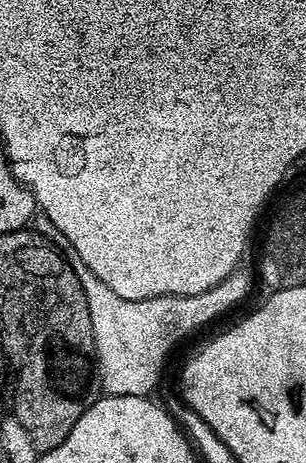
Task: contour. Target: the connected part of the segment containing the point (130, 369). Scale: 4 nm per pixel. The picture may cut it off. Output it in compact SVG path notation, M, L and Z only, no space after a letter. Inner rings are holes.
M81 268L79 277L81 287L84 288L86 303L89 307L92 330L94 331L94 343L96 344L96 356L94 358L98 366L98 381L105 394L113 397L147 397L155 394L156 384L164 373L164 360L168 352L179 343L183 337L191 335L195 329L211 323L215 317L228 313L248 292L252 289L252 277L245 271L237 271L230 274L222 283L202 291L198 295L189 297L155 297L145 301L127 301L122 295L116 295L88 269Z

